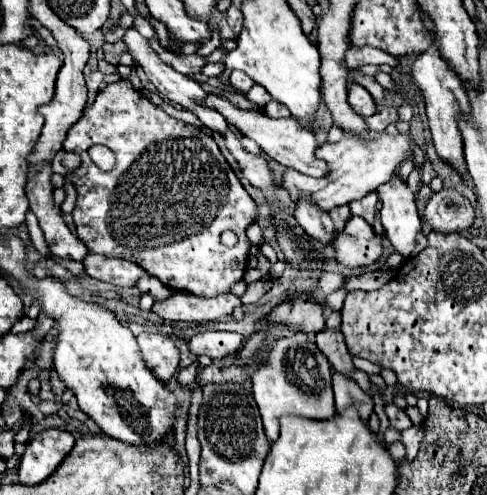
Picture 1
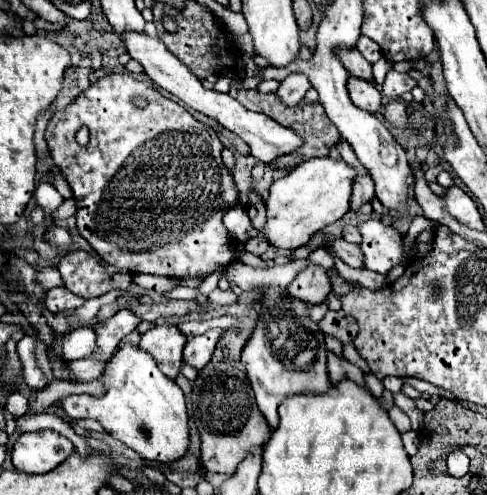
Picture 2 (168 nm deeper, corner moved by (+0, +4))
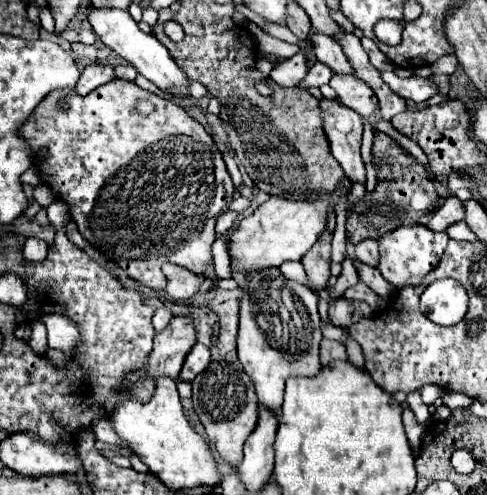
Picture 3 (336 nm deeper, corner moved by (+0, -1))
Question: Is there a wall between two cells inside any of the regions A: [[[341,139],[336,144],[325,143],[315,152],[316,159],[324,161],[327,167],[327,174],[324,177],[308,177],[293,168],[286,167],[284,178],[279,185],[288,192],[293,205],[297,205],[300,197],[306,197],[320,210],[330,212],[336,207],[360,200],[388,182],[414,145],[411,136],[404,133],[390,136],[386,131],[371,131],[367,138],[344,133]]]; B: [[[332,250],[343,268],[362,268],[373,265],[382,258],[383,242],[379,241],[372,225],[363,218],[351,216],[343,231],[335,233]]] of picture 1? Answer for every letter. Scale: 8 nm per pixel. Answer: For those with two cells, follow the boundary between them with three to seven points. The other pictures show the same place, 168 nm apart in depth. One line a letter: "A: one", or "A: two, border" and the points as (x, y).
A: one
B: one

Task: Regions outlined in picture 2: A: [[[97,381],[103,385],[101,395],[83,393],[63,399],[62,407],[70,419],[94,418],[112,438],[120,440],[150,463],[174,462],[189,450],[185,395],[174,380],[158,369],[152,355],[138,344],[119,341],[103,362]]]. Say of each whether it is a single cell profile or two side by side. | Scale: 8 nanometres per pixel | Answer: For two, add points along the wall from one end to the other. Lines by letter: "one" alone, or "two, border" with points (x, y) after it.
A: one

